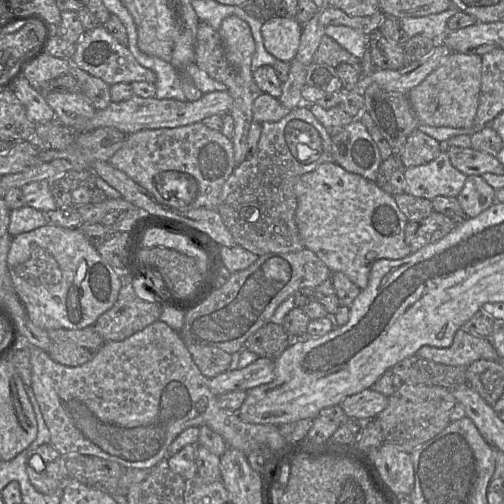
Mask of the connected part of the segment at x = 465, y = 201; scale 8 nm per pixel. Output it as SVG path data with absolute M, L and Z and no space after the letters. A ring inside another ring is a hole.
M469 175L457 200L467 218L474 218L496 202L495 193L482 176Z

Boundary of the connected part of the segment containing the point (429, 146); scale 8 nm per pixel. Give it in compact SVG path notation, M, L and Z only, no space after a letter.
M412 132L398 155L406 168L427 164L434 160L444 145L424 132Z

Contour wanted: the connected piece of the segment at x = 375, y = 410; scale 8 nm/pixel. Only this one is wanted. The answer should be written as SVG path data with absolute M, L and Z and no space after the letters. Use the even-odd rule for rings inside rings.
M372 388L347 396L341 407L350 419L367 422L375 419L388 405L389 397Z

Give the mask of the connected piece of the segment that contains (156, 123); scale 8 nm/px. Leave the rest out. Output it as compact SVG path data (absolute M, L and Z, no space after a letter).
M227 91L209 92L197 101L142 98L134 94L127 101L111 102L107 108L98 110L94 118L88 122L88 131L111 127L129 135L144 129L176 128L201 122L213 115L225 115L230 112L232 105L233 99Z

